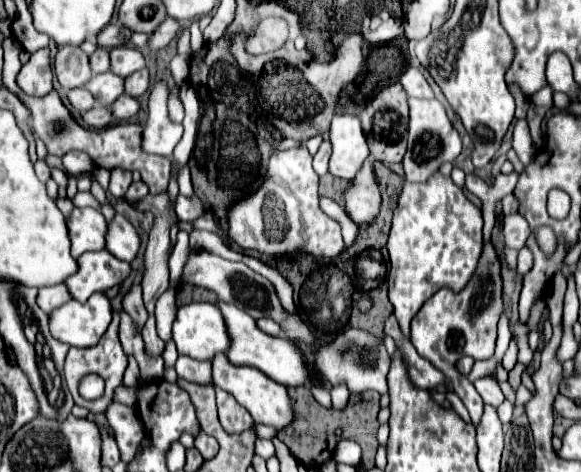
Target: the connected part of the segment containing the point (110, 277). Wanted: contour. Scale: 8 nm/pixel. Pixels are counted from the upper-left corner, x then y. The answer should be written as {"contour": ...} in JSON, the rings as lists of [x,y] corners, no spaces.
{"contour":[[[106,249],[82,253],[82,257],[76,261],[78,271],[70,275],[64,285],[72,299],[80,303],[84,303],[96,291],[120,285],[130,273],[130,265],[126,261],[118,261],[112,253],[106,253]]]}

